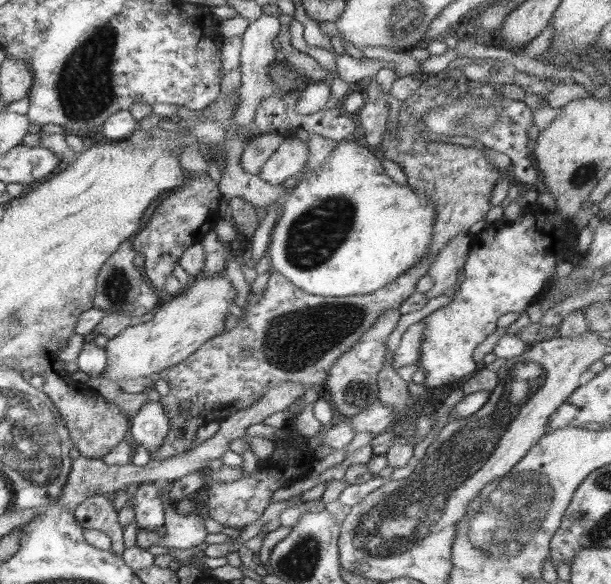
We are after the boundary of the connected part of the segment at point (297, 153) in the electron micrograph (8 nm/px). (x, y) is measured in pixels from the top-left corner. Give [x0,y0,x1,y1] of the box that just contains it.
[259,135,309,184]

